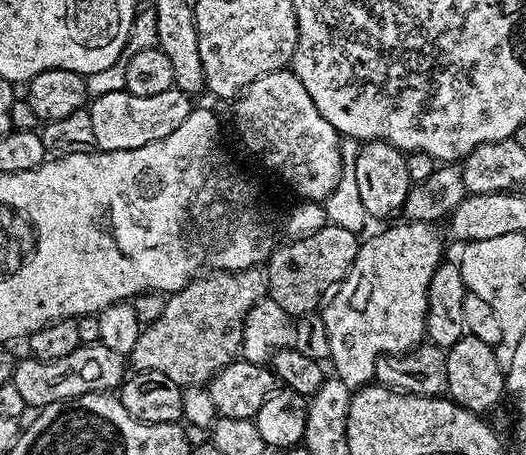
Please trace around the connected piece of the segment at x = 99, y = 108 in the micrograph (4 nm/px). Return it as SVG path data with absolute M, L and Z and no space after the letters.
M172 88L160 91L160 95L132 95L126 89L100 95L89 102L93 134L97 148L101 151L132 151L144 147L144 143L156 143L164 135L172 135L184 119L188 119L192 108L191 94Z

